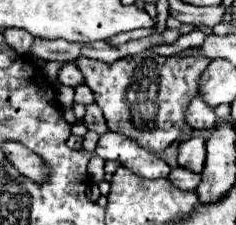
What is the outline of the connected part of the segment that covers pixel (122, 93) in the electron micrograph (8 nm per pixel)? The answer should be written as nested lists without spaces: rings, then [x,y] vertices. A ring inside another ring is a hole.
[[[191,47],[189,51],[167,57],[161,67],[157,67],[153,59],[143,63],[147,63],[147,67],[133,65],[131,57],[115,63],[99,63],[97,59],[89,57],[75,59],[75,65],[85,77],[85,85],[95,93],[95,103],[101,107],[107,119],[107,127],[135,139],[147,151],[159,153],[183,133],[193,131],[185,123],[185,113],[191,99],[199,91],[199,79],[211,59],[205,59],[199,47]]]

